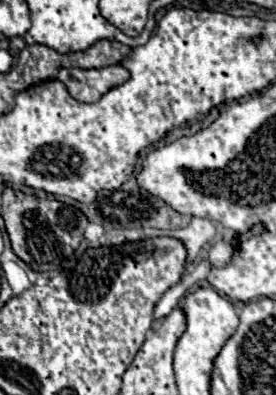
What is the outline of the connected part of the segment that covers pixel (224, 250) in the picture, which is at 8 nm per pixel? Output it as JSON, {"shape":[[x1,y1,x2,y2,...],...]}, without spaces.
{"shape":[[220,241,220,243,212,245,208,261,210,261,214,267,226,267,226,265,230,263,230,259,232,259,232,253,234,253,232,245,226,243,226,241]]}

